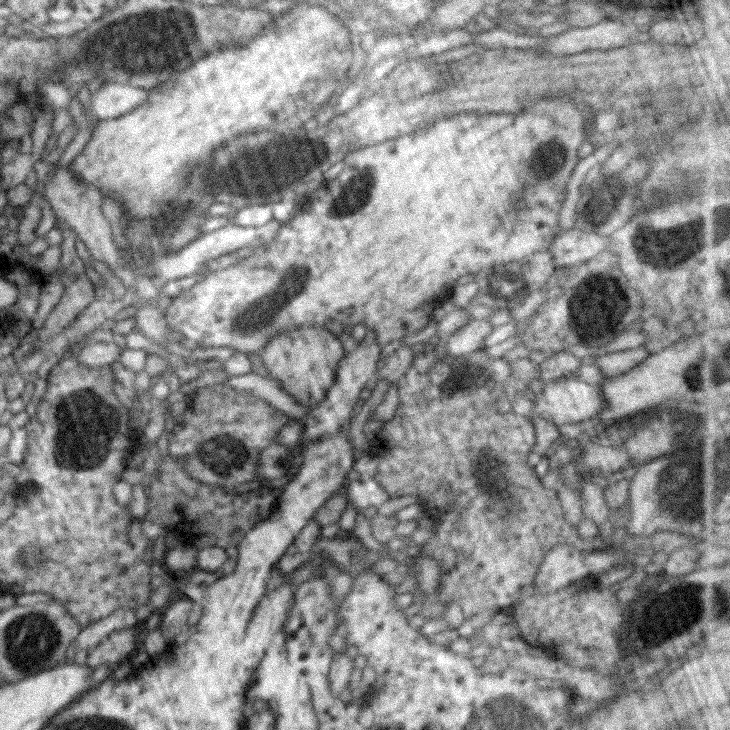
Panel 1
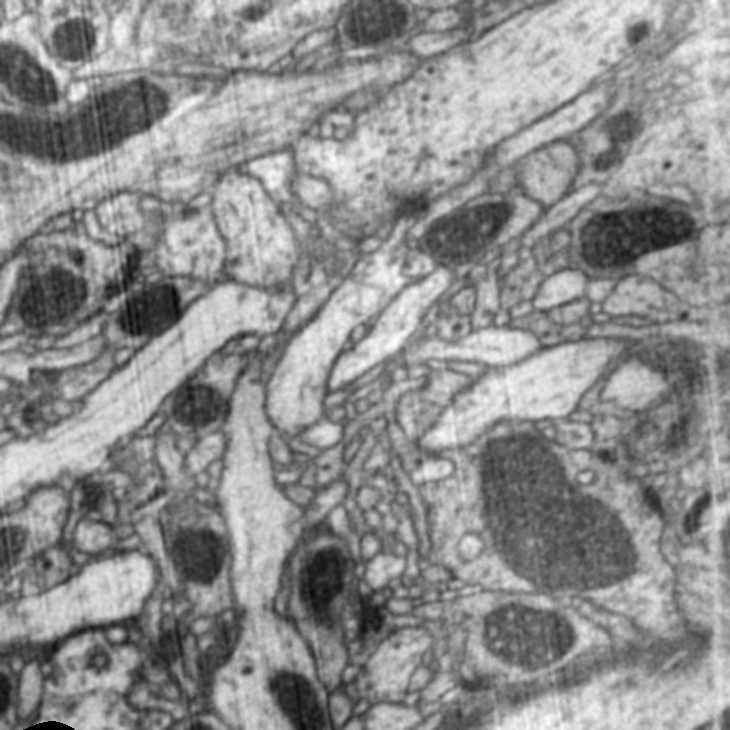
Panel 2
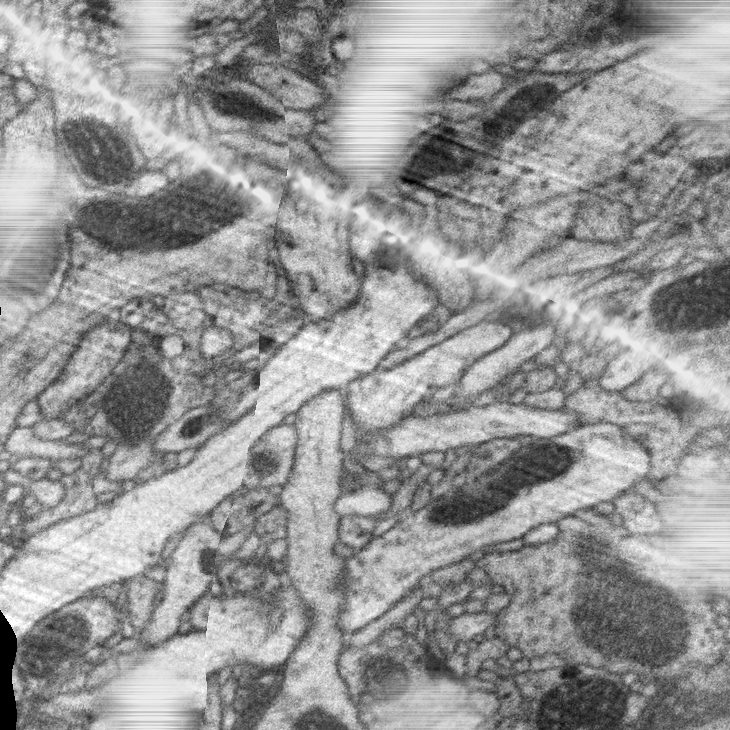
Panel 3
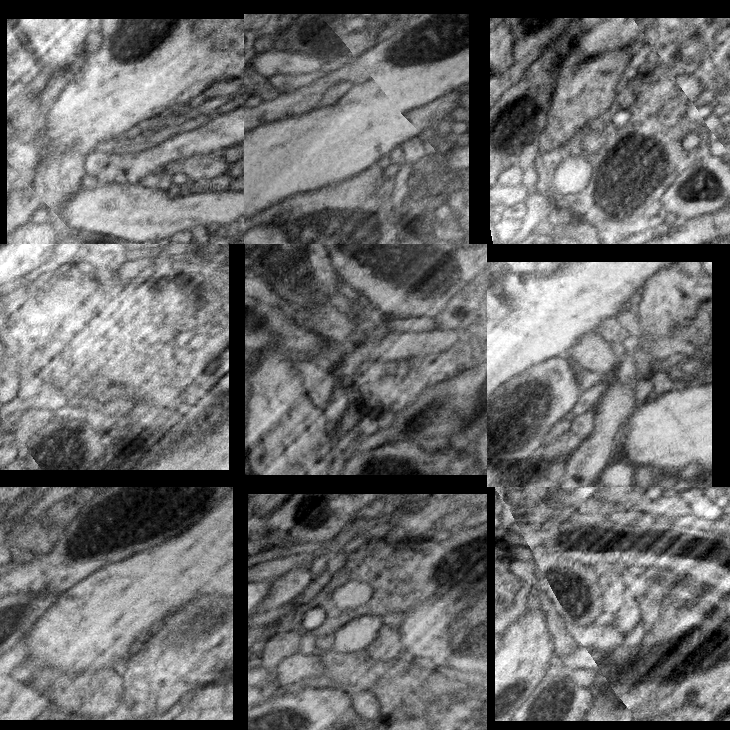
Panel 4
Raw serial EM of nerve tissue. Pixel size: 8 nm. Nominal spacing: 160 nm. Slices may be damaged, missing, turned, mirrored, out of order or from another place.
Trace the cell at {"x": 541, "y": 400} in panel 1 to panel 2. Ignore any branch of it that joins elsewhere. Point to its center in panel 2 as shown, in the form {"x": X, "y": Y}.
{"x": 500, "y": 347}

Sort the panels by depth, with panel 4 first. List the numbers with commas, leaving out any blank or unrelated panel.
4, 3, 2, 1

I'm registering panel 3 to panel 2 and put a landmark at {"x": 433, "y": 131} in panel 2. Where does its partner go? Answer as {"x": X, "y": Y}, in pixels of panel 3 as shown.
{"x": 497, "y": 195}

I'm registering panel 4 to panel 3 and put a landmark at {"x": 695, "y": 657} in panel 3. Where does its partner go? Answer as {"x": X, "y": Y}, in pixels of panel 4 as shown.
{"x": 169, "y": 410}

